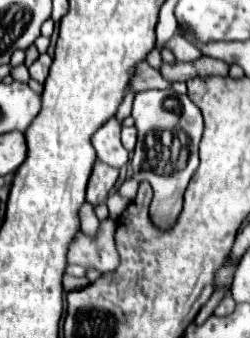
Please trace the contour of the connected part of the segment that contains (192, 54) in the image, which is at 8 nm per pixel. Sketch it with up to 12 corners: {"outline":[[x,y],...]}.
{"outline":[[175,33],[165,48],[179,61],[194,61],[201,51]]}

